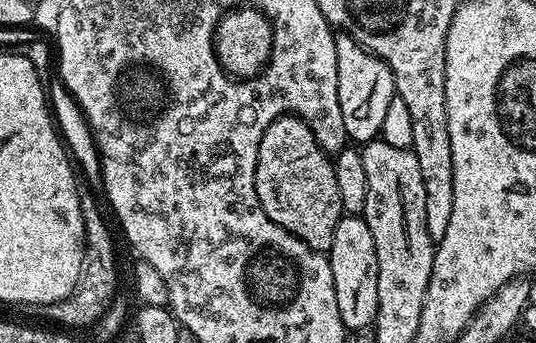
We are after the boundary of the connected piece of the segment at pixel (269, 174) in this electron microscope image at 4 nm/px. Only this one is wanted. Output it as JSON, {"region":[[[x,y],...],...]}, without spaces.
{"region":[[[284,114],[273,121],[261,138],[255,167],[255,189],[270,220],[308,244],[311,251],[327,254],[333,246],[337,222],[345,213],[332,157],[318,142],[306,119]]]}

